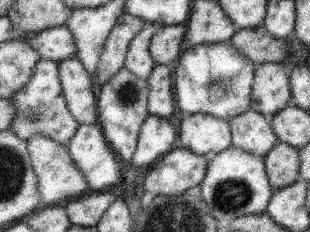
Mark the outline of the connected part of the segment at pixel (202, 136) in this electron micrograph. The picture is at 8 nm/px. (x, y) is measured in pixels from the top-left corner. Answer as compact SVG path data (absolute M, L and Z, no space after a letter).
M205 112L183 114L178 135L183 148L211 157L232 147L231 139L229 122Z

